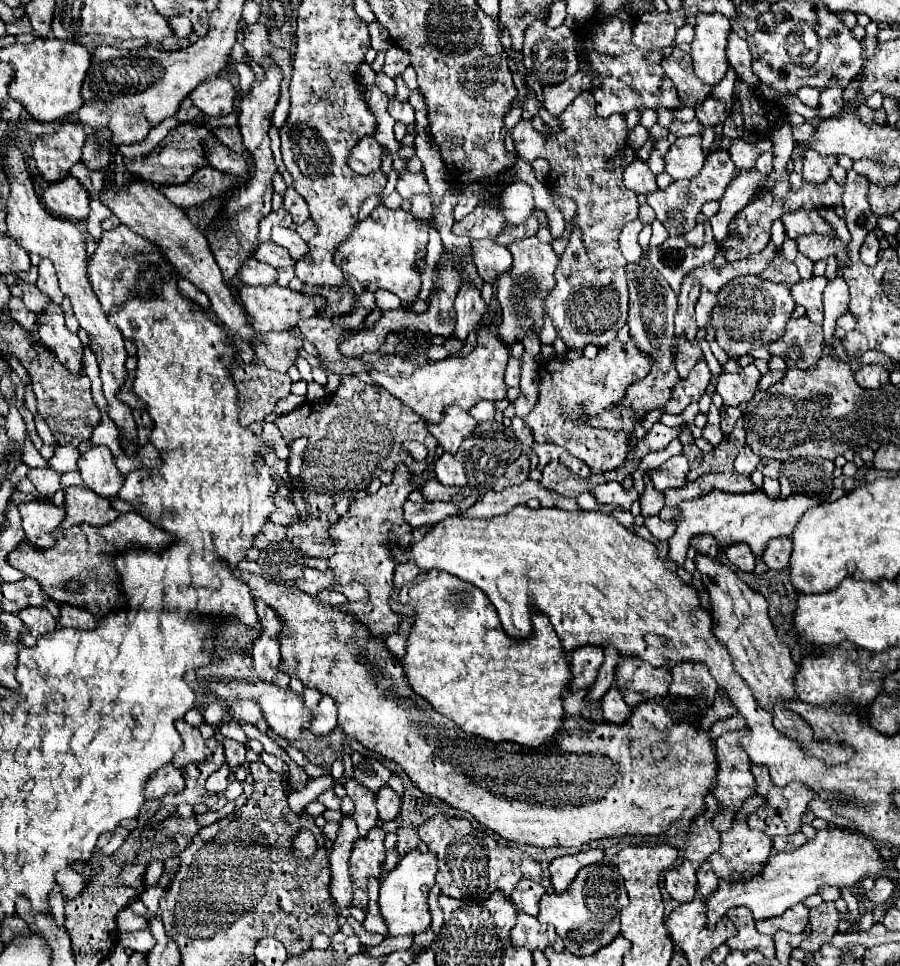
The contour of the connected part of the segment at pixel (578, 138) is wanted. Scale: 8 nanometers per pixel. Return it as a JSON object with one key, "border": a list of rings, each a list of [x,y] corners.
{"border":[[[582,93],[574,99],[574,103],[570,103],[570,109],[566,109],[560,115],[560,127],[558,129],[550,129],[546,127],[546,137],[542,137],[538,131],[532,129],[530,121],[520,121],[514,129],[512,129],[512,139],[514,139],[514,149],[518,153],[520,159],[524,161],[534,161],[534,159],[546,159],[550,163],[550,173],[548,173],[548,183],[552,187],[552,191],[560,197],[570,197],[576,201],[578,209],[574,215],[574,225],[582,229],[584,237],[584,247],[588,251],[588,259],[592,261],[592,265],[596,269],[608,269],[608,267],[626,267],[626,261],[622,257],[620,245],[618,245],[618,237],[620,231],[626,223],[638,219],[638,199],[636,193],[626,189],[622,185],[622,171],[624,169],[608,169],[608,157],[612,157],[614,153],[622,151],[626,147],[626,121],[624,115],[614,115],[608,119],[602,119],[596,115],[594,111],[594,97],[590,93]]]}

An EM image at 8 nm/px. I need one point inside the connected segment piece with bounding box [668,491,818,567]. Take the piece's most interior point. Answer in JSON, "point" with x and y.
{"point":[753,518]}

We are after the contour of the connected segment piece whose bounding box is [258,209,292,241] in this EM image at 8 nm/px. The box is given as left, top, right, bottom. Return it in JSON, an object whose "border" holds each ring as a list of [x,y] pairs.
{"border":[[[278,209],[278,211],[268,213],[268,215],[260,221],[260,235],[258,235],[258,239],[260,239],[260,241],[270,239],[270,231],[272,231],[274,225],[290,227],[290,225],[292,225],[292,217],[290,217],[290,213],[288,213],[286,209]]]}

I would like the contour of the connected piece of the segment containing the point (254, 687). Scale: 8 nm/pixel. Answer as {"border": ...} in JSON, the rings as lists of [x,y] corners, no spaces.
{"border":[[[208,681],[206,689],[218,699],[218,701],[234,701],[234,699],[252,699],[260,705],[262,711],[262,719],[268,723],[268,727],[272,731],[276,731],[278,735],[282,735],[288,741],[296,741],[304,729],[304,725],[312,719],[312,713],[304,707],[302,697],[296,695],[290,687],[288,689],[280,689],[272,683],[242,683],[242,681],[230,681],[230,683],[222,683],[222,681]]]}

